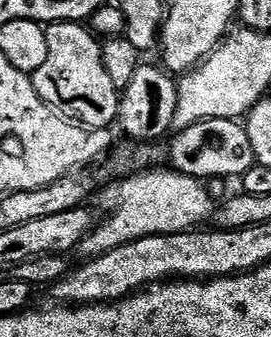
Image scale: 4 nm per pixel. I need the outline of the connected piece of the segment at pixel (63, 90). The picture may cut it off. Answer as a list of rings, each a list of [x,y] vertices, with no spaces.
[[[65,21],[59,25],[45,26],[48,43],[48,57],[40,69],[32,75],[34,90],[44,104],[55,113],[72,121],[76,125],[85,125],[88,129],[110,129],[118,119],[118,98],[120,90],[114,86],[108,71],[104,67],[102,46],[99,38],[85,24]]]

